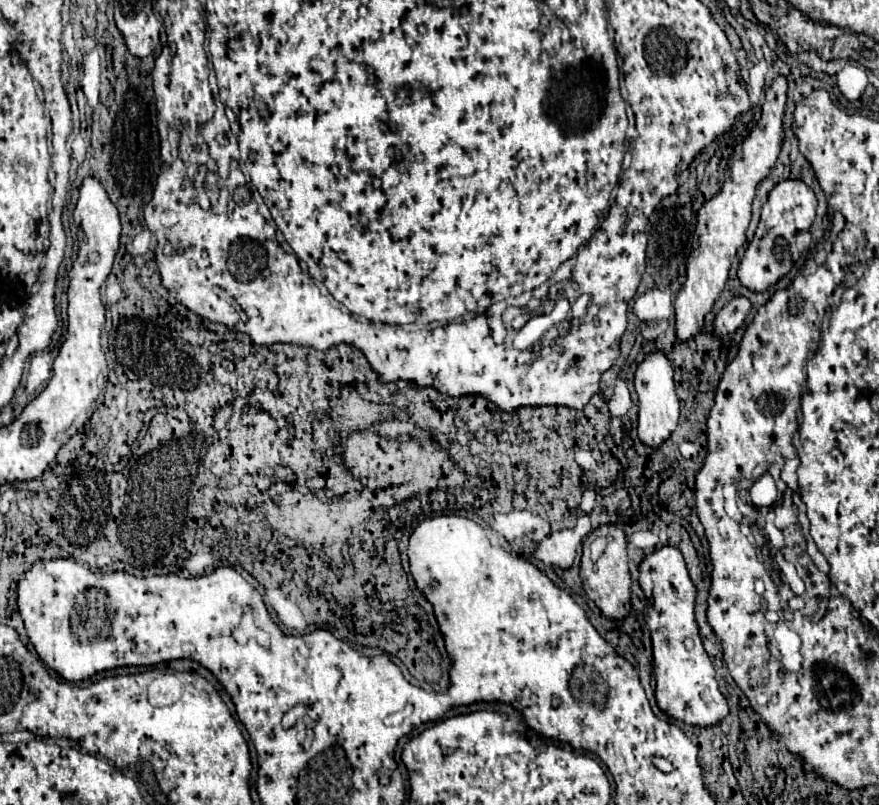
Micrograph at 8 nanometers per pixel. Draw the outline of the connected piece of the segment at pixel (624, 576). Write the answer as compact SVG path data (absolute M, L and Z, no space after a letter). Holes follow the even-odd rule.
M602 525L596 531L592 531L584 539L584 555L582 555L582 565L580 565L580 579L584 585L586 595L600 607L600 611L610 617L610 619L622 619L630 613L630 573L628 573L628 557L626 557L626 535L618 525ZM596 537L608 537L608 545L604 549L604 555L598 557L596 563L590 559L590 543ZM594 565L598 571L594 571Z

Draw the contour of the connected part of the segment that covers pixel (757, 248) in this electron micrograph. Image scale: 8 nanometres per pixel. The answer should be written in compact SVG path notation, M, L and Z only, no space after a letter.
M800 179L780 181L768 195L762 207L762 217L754 239L748 243L738 265L738 279L750 291L764 291L792 269L792 257L798 255L796 233L810 229L816 217L816 195Z

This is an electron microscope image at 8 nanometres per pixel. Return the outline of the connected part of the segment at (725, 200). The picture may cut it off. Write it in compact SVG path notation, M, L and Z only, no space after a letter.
M778 75L772 81L772 85L766 89L762 117L750 131L750 137L744 137L740 143L734 145L720 193L714 195L710 201L706 201L698 209L698 223L696 223L696 231L694 231L696 259L688 259L686 281L682 283L682 287L676 295L676 301L674 301L676 335L680 341L694 337L700 331L700 327L704 325L706 313L712 309L714 301L718 299L718 295L722 293L722 289L726 285L730 263L736 257L736 251L746 241L744 233L750 225L750 207L752 207L752 199L756 195L756 187L772 169L772 165L780 153L780 143L784 139L784 133L782 133L784 107L786 107L786 79L782 75Z

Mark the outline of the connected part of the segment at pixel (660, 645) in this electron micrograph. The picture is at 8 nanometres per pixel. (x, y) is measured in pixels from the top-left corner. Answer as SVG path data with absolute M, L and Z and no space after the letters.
M660 547L642 559L638 571L640 587L648 599L646 623L652 633L658 707L670 717L690 725L716 725L728 715L728 703L718 691L714 667L698 635L698 625L694 621L696 587L688 575L682 553L676 547Z

